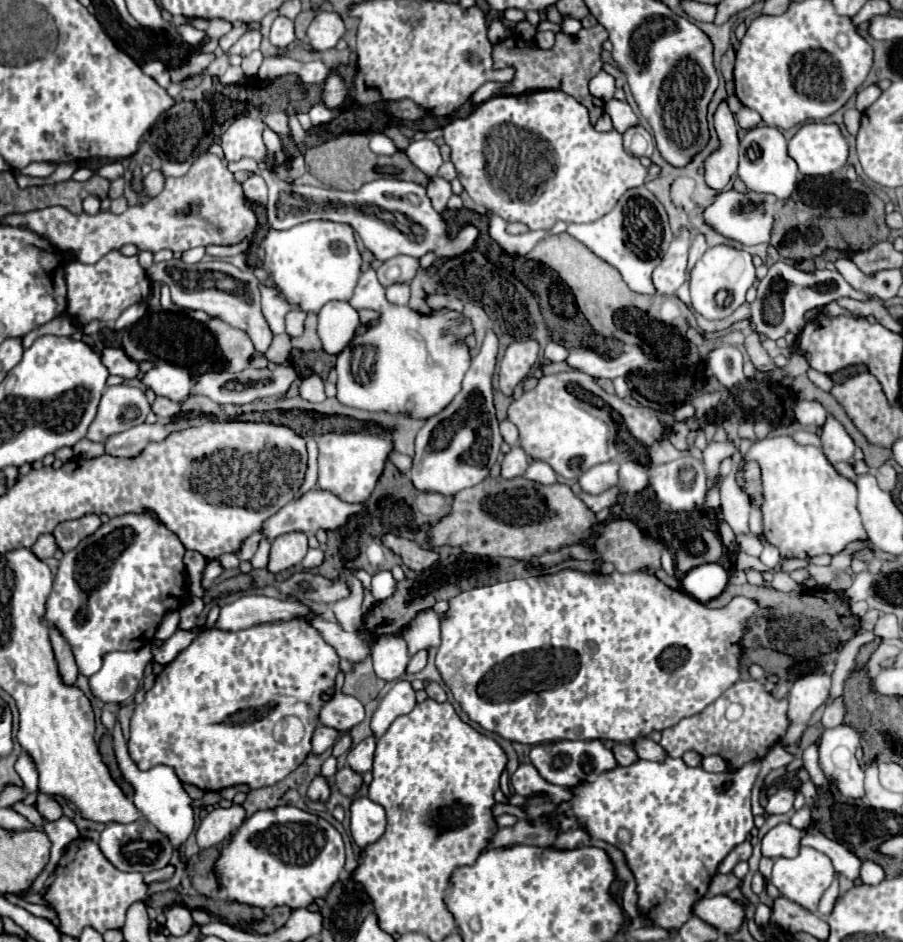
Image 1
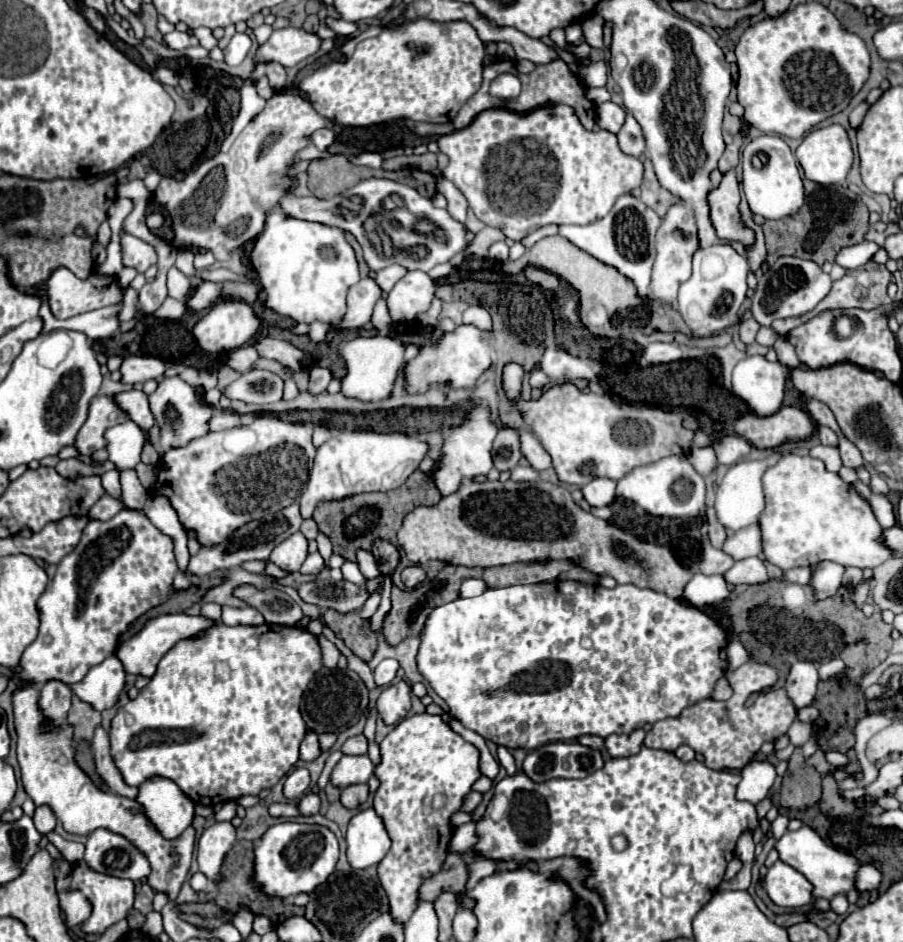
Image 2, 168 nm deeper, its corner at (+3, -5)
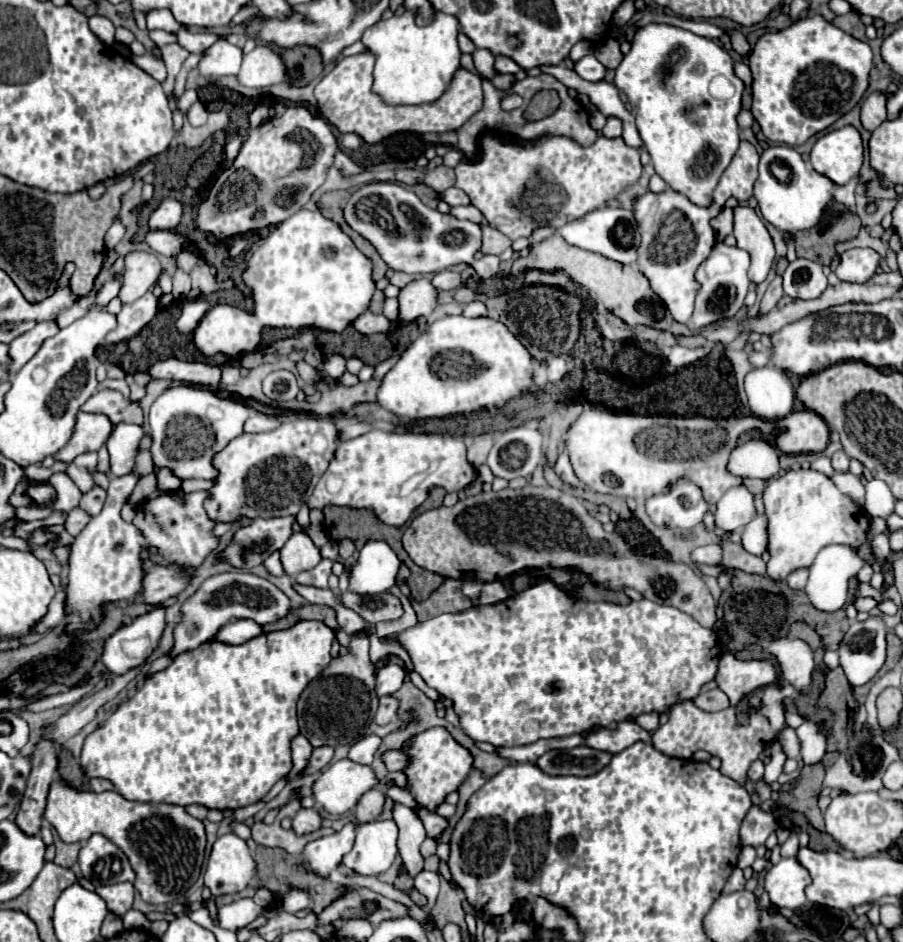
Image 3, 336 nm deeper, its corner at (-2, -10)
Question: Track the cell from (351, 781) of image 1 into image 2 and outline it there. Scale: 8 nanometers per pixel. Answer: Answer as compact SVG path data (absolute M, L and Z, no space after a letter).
M349 785L347 789L341 789L341 803L347 809L355 809L357 805L361 805L369 795L369 787L367 785Z

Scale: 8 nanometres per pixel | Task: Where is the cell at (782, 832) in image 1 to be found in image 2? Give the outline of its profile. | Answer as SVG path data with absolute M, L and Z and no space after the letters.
M803 825L797 831L787 831L777 843L775 849L779 853L779 859L791 867L795 867L799 873L803 873L811 885L813 885L813 895L821 897L821 899L831 899L837 893L847 893L853 889L853 881L855 881L855 871L859 867L859 861L847 853L841 853L833 847L829 847L819 835L817 831L813 831L811 827Z

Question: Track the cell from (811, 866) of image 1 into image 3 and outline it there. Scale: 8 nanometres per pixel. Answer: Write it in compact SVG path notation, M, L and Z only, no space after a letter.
M782 858L764 874L764 890L780 908L796 910L806 904L804 888L810 884L808 870L796 858Z

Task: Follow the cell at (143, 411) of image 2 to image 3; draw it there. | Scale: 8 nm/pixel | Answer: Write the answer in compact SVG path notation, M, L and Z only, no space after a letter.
M100 390L80 406L82 412L92 412L92 414L104 414L112 420L112 424L118 424L120 420L132 422L132 424L142 424L142 410L136 402L130 402L122 398L120 392L116 390Z

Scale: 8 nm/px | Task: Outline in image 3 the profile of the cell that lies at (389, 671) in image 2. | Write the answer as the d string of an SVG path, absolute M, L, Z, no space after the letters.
M396 664L378 670L378 674L376 674L376 694L378 696L396 694L400 690L400 686L404 684L404 678L406 678L406 672Z

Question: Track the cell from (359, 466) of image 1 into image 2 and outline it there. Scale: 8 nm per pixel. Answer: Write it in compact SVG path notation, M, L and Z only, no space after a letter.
M341 431L335 433L317 449L317 457L299 499L303 519L311 519L321 501L335 501L367 491L391 491L405 483L417 471L427 445L403 433L375 433L375 431Z

